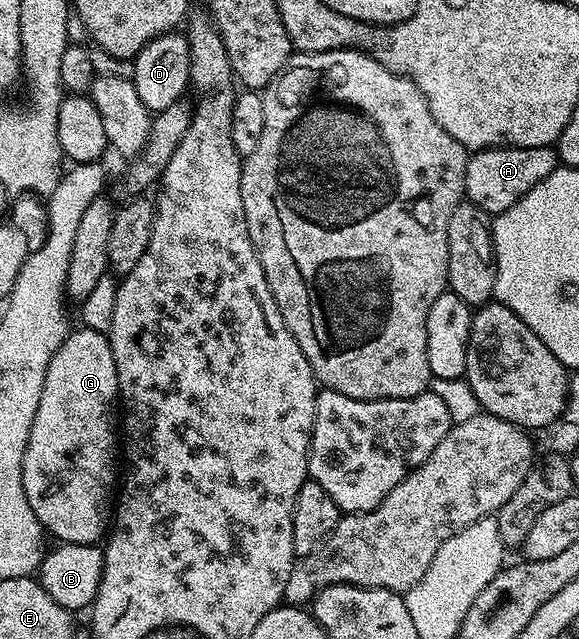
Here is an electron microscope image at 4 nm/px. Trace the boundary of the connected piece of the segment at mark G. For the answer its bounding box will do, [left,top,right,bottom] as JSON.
[23,329,119,544]

